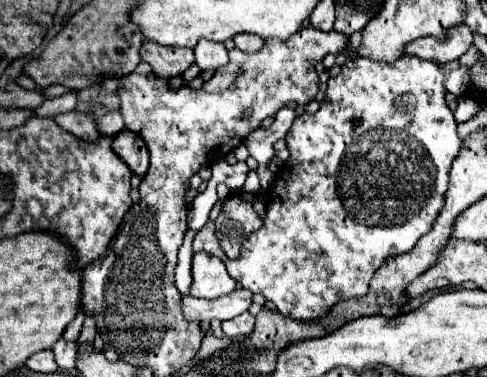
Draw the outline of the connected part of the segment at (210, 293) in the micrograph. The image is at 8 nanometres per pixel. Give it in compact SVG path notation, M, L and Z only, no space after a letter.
M196 253L192 261L192 289L194 297L202 299L218 299L236 289L236 281L228 275L226 265L208 253Z

